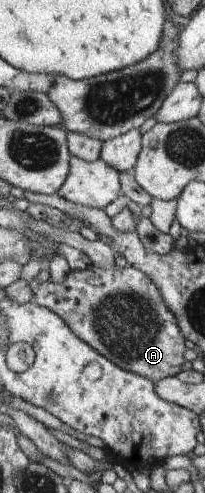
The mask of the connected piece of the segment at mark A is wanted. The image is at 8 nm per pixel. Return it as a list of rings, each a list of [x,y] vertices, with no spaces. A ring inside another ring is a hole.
[[[124,263],[117,267],[111,265],[107,269],[92,265],[83,270],[70,270],[67,277],[59,283],[51,279],[41,282],[37,278],[33,278],[29,283],[33,290],[31,302],[54,310],[79,339],[121,369],[154,382],[167,376],[176,376],[181,371],[181,364],[185,360],[183,353],[187,349],[186,338],[178,327],[175,314],[166,306],[159,288],[141,270]]]

